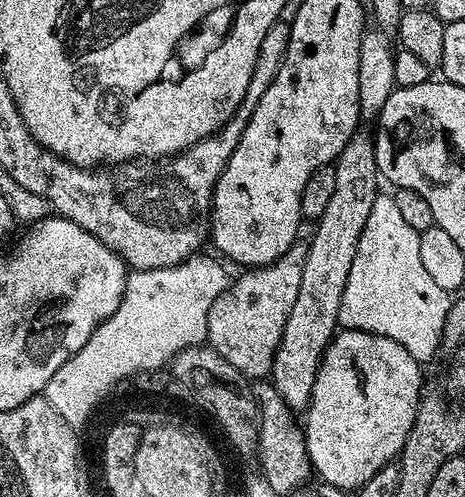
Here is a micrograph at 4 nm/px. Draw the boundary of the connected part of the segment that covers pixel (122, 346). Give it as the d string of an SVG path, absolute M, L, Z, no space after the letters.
M199 253L191 255L185 263L177 263L171 267L160 269L144 269L143 271L131 270L129 272L126 288L122 294L120 305L112 317L108 317L84 341L84 349L77 351L56 373L52 375L52 381L48 381L45 389L46 400L64 421L80 423L90 411L90 406L106 391L110 384L116 385L118 376L126 375L127 371L139 370L146 367L154 367L154 364L167 360L167 356L175 348L180 350L201 344L207 338L208 313L212 309L212 301L220 297L226 288L230 286L231 276L226 276L226 271L217 263L219 260L213 254Z

